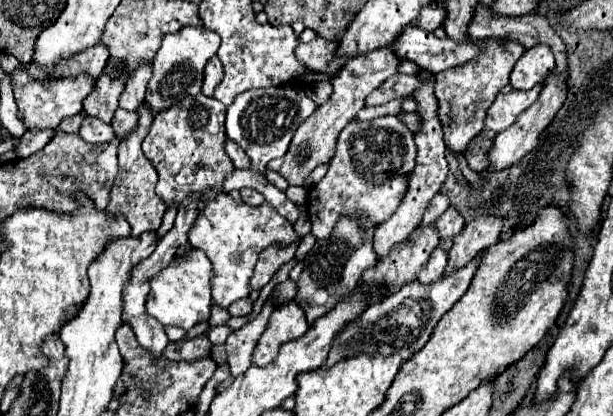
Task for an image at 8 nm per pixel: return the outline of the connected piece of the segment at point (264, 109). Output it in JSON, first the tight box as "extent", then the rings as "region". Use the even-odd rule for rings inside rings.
{"extent":[223,87,317,223],"region":[[[269,87],[269,89],[251,89],[245,91],[241,95],[235,97],[235,101],[227,107],[227,119],[225,119],[225,129],[227,129],[227,137],[235,137],[235,141],[245,147],[245,153],[251,159],[251,169],[247,171],[235,171],[231,175],[227,175],[223,191],[229,193],[233,189],[241,189],[241,187],[253,187],[257,189],[265,201],[277,209],[277,213],[281,217],[285,217],[289,223],[297,221],[297,207],[285,197],[283,191],[279,191],[277,187],[273,187],[271,183],[267,183],[265,179],[265,165],[271,159],[283,157],[287,153],[289,141],[293,139],[299,123],[303,123],[307,117],[311,117],[315,113],[317,105],[313,99],[309,99],[303,91],[293,91],[293,89],[285,89],[285,87]]]}

